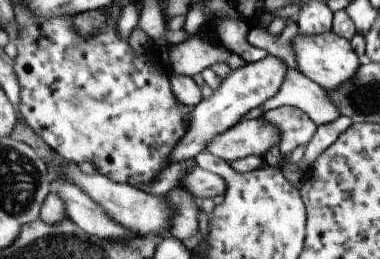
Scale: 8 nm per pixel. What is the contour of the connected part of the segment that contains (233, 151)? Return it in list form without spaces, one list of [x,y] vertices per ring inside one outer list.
[[[263,117],[243,120],[223,134],[217,134],[207,144],[205,152],[211,152],[227,162],[247,158],[251,154],[263,158],[271,148],[281,144],[281,136],[275,126],[267,124]]]

